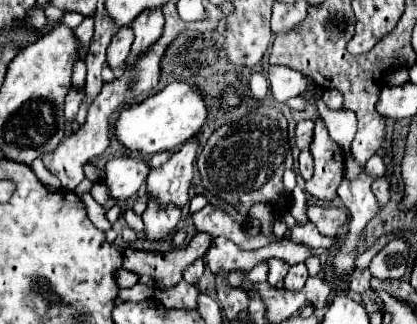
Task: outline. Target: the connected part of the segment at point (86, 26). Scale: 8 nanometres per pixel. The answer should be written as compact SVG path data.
M87 17L73 33L75 33L75 39L79 41L77 55L83 59L89 51L89 43L91 43L91 37L93 37L93 17Z

